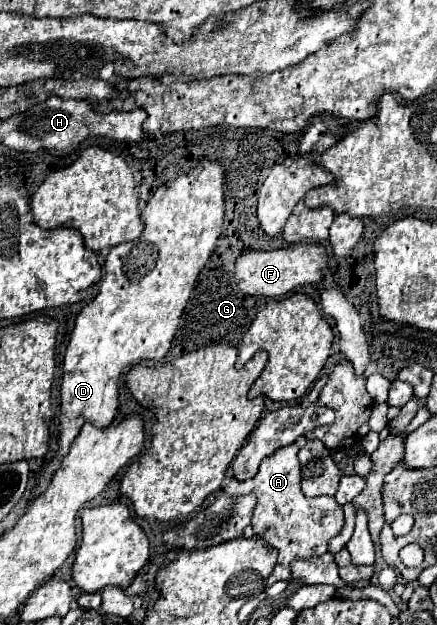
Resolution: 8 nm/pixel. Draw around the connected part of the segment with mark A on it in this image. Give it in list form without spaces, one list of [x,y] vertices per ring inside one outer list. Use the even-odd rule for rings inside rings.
[[[286,445],[278,449],[272,457],[262,461],[256,477],[254,477],[254,495],[256,507],[252,513],[252,529],[258,537],[262,537],[270,547],[278,549],[278,563],[268,577],[268,585],[276,581],[292,581],[292,563],[296,559],[312,559],[320,557],[328,551],[328,541],[342,531],[344,515],[342,505],[330,495],[320,495],[308,499],[300,489],[300,468],[298,463],[298,445]]]

